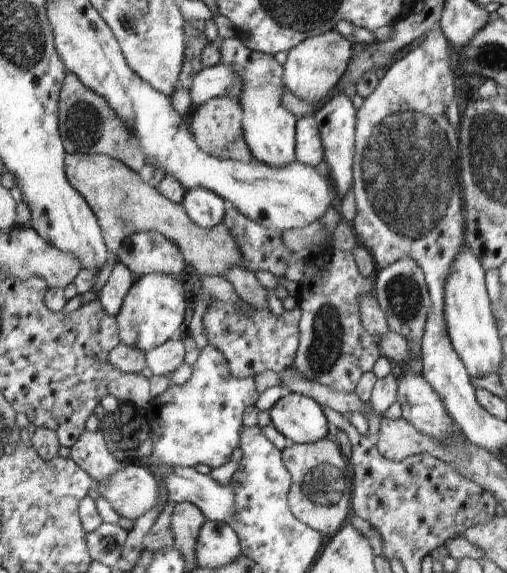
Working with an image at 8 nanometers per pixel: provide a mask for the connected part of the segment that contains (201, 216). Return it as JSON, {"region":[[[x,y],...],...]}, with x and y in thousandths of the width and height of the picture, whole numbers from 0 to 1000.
{"region":[[[393,325],[367,332],[357,358],[383,391],[416,400],[440,386],[448,354],[434,340]]]}

